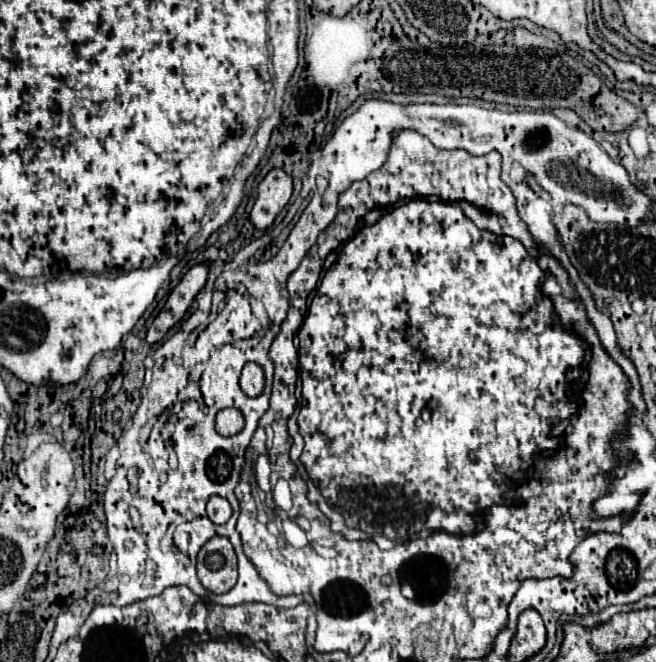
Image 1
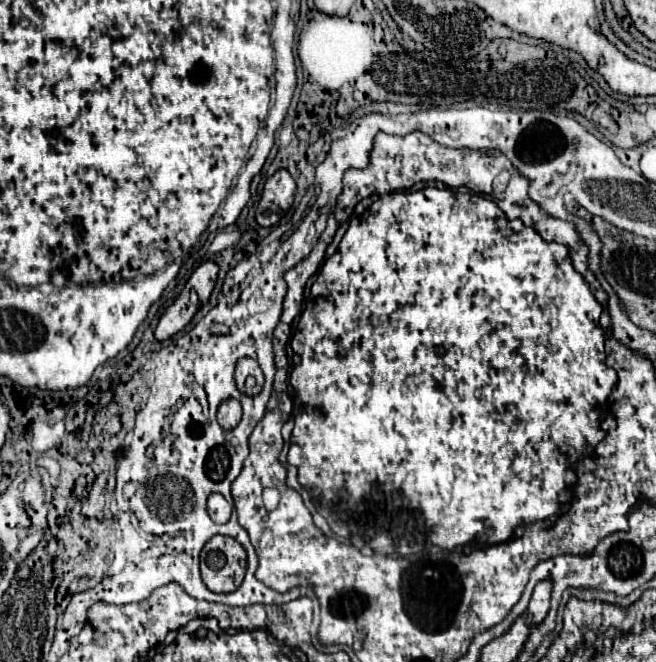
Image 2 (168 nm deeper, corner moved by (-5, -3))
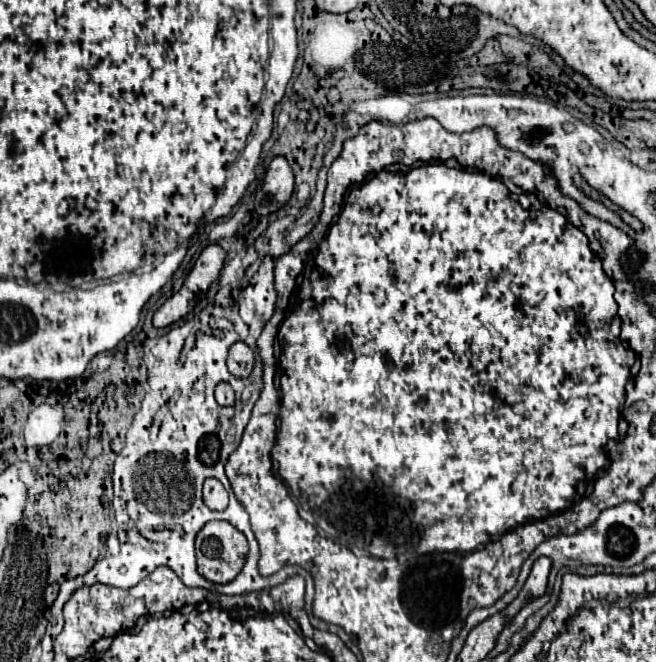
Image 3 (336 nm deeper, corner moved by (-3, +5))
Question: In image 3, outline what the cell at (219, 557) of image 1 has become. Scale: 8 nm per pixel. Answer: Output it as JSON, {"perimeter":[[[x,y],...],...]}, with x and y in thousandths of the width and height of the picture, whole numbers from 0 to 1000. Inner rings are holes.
{"perimeter":[[[316,789],[300,807],[297,831],[303,867],[328,882],[352,879],[380,834],[377,813],[349,789]]]}

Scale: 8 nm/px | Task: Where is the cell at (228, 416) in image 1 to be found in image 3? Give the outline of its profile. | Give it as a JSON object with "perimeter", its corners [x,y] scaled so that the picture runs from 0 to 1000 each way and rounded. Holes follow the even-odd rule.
{"perimeter":[[[334,577],[334,583],[328,586],[328,604],[337,613],[355,613],[358,610],[358,592],[352,589],[352,583],[346,577]]]}

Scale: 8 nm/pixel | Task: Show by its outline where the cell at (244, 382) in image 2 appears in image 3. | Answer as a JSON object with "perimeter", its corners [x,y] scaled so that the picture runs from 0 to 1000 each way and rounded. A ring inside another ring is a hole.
{"perimeter":[[[358,517],[352,526],[349,526],[349,538],[346,538],[346,556],[355,568],[361,571],[377,571],[386,559],[386,547],[389,547],[389,538],[383,532],[383,526],[373,520],[373,517]]]}

